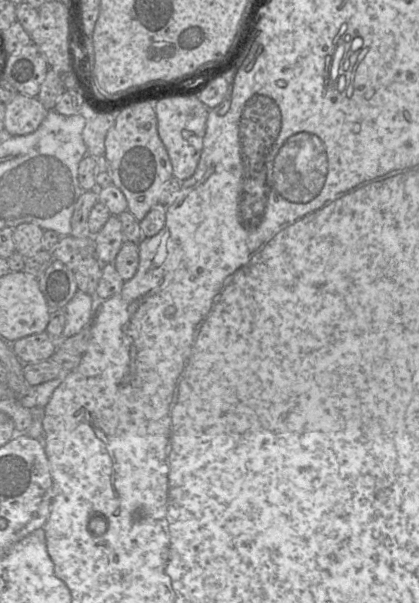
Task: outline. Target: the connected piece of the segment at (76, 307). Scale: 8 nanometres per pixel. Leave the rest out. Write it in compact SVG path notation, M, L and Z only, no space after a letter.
M78 290L74 297L64 307L66 323L63 329L63 337L71 337L79 333L89 325L94 314L94 305L99 302L94 295L89 295Z

